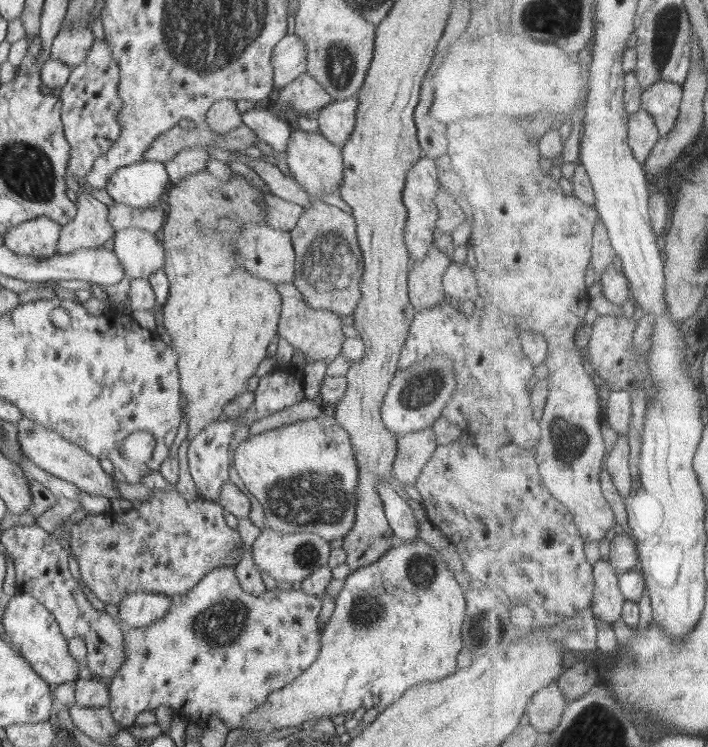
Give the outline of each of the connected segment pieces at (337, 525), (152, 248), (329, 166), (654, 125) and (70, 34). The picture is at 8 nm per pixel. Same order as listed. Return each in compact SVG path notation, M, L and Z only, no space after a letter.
M322 414L311 420L288 424L287 426L282 426L281 428L258 434L257 436L251 436L251 438L247 438L247 440L238 444L238 447L234 450L234 456L232 456L232 464L234 464L237 474L239 474L242 482L244 482L244 486L250 491L250 494L256 497L260 505L262 505L268 528L282 533L311 532L312 534L322 536L329 543L331 540L336 540L336 538L344 538L352 530L357 506L355 491L357 490L356 486L358 484L358 463L356 462L354 448L350 442L349 435L346 433L346 430L343 430L337 424L335 418Z
M126 227L114 234L114 245L116 247L113 252L118 256L120 264L124 266L124 274L130 279L148 279L157 270L165 270L166 254L159 234L152 234L139 227Z
M293 127L288 140L286 161L292 178L302 189L308 191L310 198L317 201L322 194L339 192L344 171L341 149L341 146L329 141L322 133L302 131Z
M646 109L631 115L631 145L638 159L646 164L663 137L657 118Z
M87 25L77 29L62 29L52 41L50 59L60 60L71 68L78 66L86 59L94 39L94 34Z

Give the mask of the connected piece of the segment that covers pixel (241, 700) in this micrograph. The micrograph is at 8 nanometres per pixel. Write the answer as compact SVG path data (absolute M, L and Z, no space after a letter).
M220 567L210 571L204 576L203 580L195 584L189 591L183 595L177 596L170 606L170 610L166 612L164 618L160 618L145 627L134 627L124 631L124 653L126 653L126 662L122 662L122 666L118 668L118 672L113 676L113 681L110 682L110 714L112 718L119 722L121 726L130 726L135 724L136 718L140 712L144 710L154 711L162 704L168 706L175 714L188 714L190 721L205 726L208 721L217 716L220 718L225 726L232 730L240 727L244 723L244 717L252 711L252 709L262 705L268 697L268 693L274 690L280 690L288 683L294 681L296 677L300 676L307 668L316 660L321 648L321 634L318 631L318 614L322 609L322 601L320 597L311 595L300 590L285 590L277 587L274 590L266 590L262 594L247 593L246 590L239 585L238 577L235 573L235 567Z

